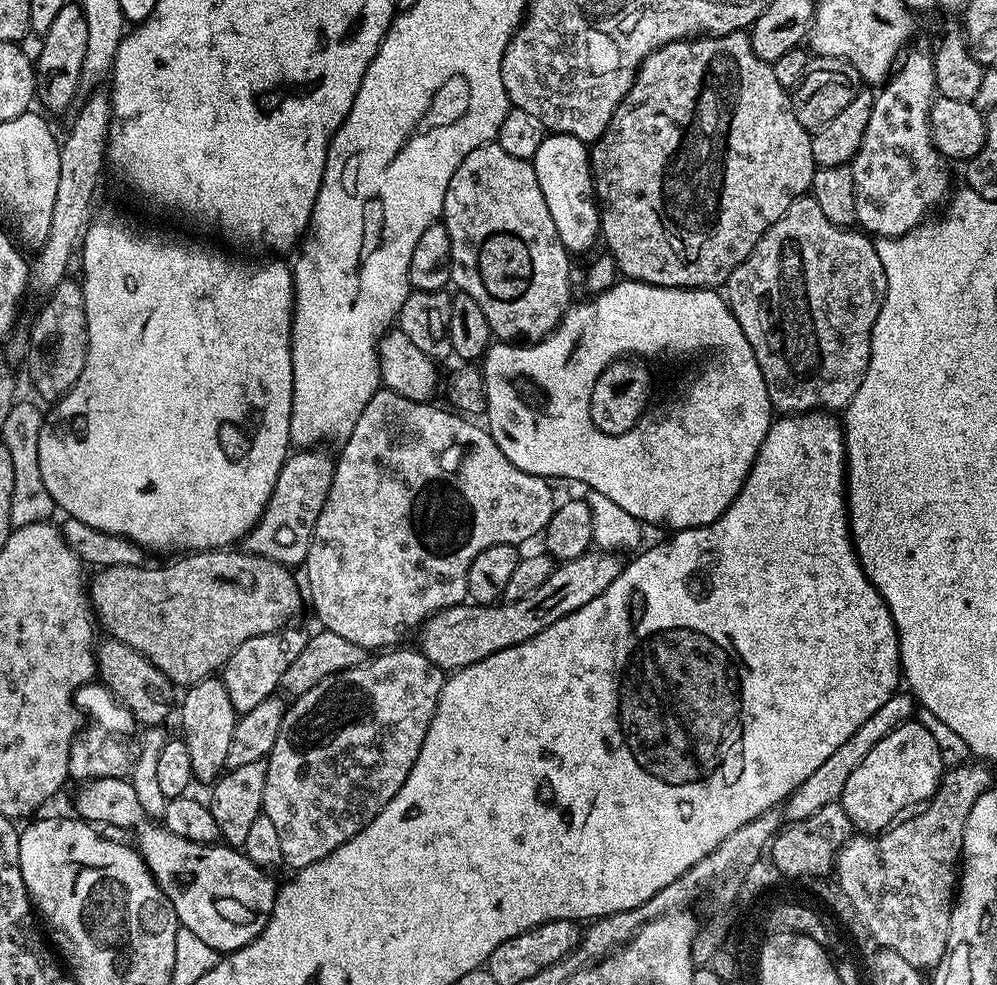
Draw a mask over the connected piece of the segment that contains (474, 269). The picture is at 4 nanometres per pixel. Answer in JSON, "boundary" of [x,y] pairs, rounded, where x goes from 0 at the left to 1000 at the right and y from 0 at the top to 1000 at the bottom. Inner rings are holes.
{"boundary":[[[490,144],[479,148],[479,152],[471,152],[467,160],[463,160],[463,169],[455,173],[455,181],[451,181],[451,189],[447,193],[445,202],[445,217],[443,225],[451,238],[451,250],[453,251],[453,283],[454,289],[460,295],[471,298],[479,311],[483,311],[483,319],[489,328],[489,334],[494,342],[502,347],[537,347],[545,345],[562,330],[562,324],[572,312],[574,301],[574,272],[570,269],[572,257],[564,250],[564,242],[560,242],[560,234],[556,234],[556,221],[552,221],[552,213],[548,210],[548,201],[544,201],[544,189],[540,189],[540,177],[536,169],[524,160],[516,160],[516,156],[508,156],[504,148],[496,144]]]}

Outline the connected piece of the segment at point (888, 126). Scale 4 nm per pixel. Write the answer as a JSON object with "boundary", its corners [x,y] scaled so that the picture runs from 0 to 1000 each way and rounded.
{"boundary":[[[923,49],[917,50],[916,53],[911,51],[906,54],[905,60],[898,66],[898,70],[894,77],[890,80],[886,88],[878,94],[879,103],[873,112],[873,124],[870,125],[869,132],[865,136],[865,144],[861,148],[859,159],[857,159],[854,164],[855,176],[857,177],[857,209],[859,210],[859,227],[862,228],[870,239],[876,242],[904,240],[913,234],[917,234],[922,229],[922,227],[928,226],[928,224],[932,222],[932,219],[935,216],[931,215],[937,214],[939,210],[942,212],[953,199],[953,190],[951,191],[951,186],[955,183],[954,177],[951,176],[953,163],[950,162],[937,148],[935,137],[933,136],[933,112],[935,111],[935,103],[938,102],[941,96],[939,91],[939,80],[937,79],[935,58],[936,54],[934,52],[926,53]]]}

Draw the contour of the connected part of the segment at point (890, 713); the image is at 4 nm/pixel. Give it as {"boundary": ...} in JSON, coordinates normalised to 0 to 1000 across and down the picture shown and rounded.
{"boundary":[[[900,701],[892,711],[885,713],[885,717],[881,717],[881,721],[877,721],[877,725],[873,725],[873,729],[869,729],[869,733],[865,733],[865,737],[861,737],[861,741],[857,741],[857,745],[853,745],[853,749],[849,749],[849,753],[845,753],[845,757],[841,757],[841,761],[837,761],[837,765],[832,765],[832,770],[828,770],[828,774],[824,774],[824,778],[812,786],[812,790],[808,790],[808,794],[804,794],[804,798],[795,802],[785,817],[785,831],[790,835],[807,832],[812,830],[812,826],[824,822],[824,818],[840,815],[845,802],[849,802],[849,793],[857,778],[861,778],[861,774],[865,774],[865,770],[869,770],[869,765],[873,765],[873,761],[877,761],[877,757],[889,749],[893,741],[912,734],[916,730],[915,719],[917,720],[916,708],[907,701]]]}

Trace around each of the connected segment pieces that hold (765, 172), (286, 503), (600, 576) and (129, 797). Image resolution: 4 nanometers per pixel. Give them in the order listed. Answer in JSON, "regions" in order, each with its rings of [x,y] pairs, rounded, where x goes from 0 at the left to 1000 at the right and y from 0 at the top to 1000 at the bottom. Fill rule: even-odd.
{"regions":[[[[749,31],[733,32],[723,37],[700,37],[677,41],[658,49],[642,64],[638,78],[624,104],[616,112],[608,132],[592,150],[592,165],[598,206],[602,212],[602,239],[609,259],[618,267],[623,281],[648,286],[665,292],[713,292],[725,289],[731,278],[760,250],[764,238],[792,213],[795,203],[813,192],[820,168],[814,155],[814,140],[800,124],[794,111],[794,98],[776,79],[776,71],[754,50],[754,38]]],[[[314,453],[308,457],[294,458],[289,466],[286,467],[285,472],[281,474],[279,485],[275,489],[275,497],[267,510],[261,529],[245,545],[243,549],[244,559],[253,564],[271,566],[280,573],[288,573],[290,575],[304,574],[305,568],[309,565],[313,545],[317,543],[319,522],[323,522],[323,514],[327,514],[327,502],[331,502],[331,493],[333,492],[336,476],[336,466],[332,462],[329,464],[325,457],[320,454]]],[[[591,558],[580,566],[567,569],[555,576],[552,587],[548,587],[540,599],[528,603],[528,607],[496,613],[466,611],[454,617],[444,617],[426,629],[420,639],[419,660],[449,684],[475,676],[475,672],[483,672],[483,668],[491,668],[491,664],[499,664],[499,660],[508,660],[536,648],[536,644],[548,640],[560,631],[560,627],[568,627],[568,623],[588,615],[588,611],[596,611],[596,607],[607,601],[616,587],[625,581],[627,570],[622,568],[617,560]]],[[[98,790],[85,792],[76,804],[75,827],[85,835],[109,836],[122,839],[131,845],[134,860],[146,875],[146,879],[156,892],[156,898],[166,908],[166,912],[175,920],[175,928],[181,933],[181,941],[199,948],[207,960],[215,960],[222,969],[238,966],[251,955],[259,953],[267,936],[271,936],[271,928],[275,924],[278,894],[273,894],[266,882],[255,879],[251,871],[240,861],[234,861],[224,855],[216,857],[200,857],[194,853],[175,847],[163,836],[157,835],[142,822],[142,814],[138,814],[138,806],[134,806],[134,798],[128,790]]]]}

